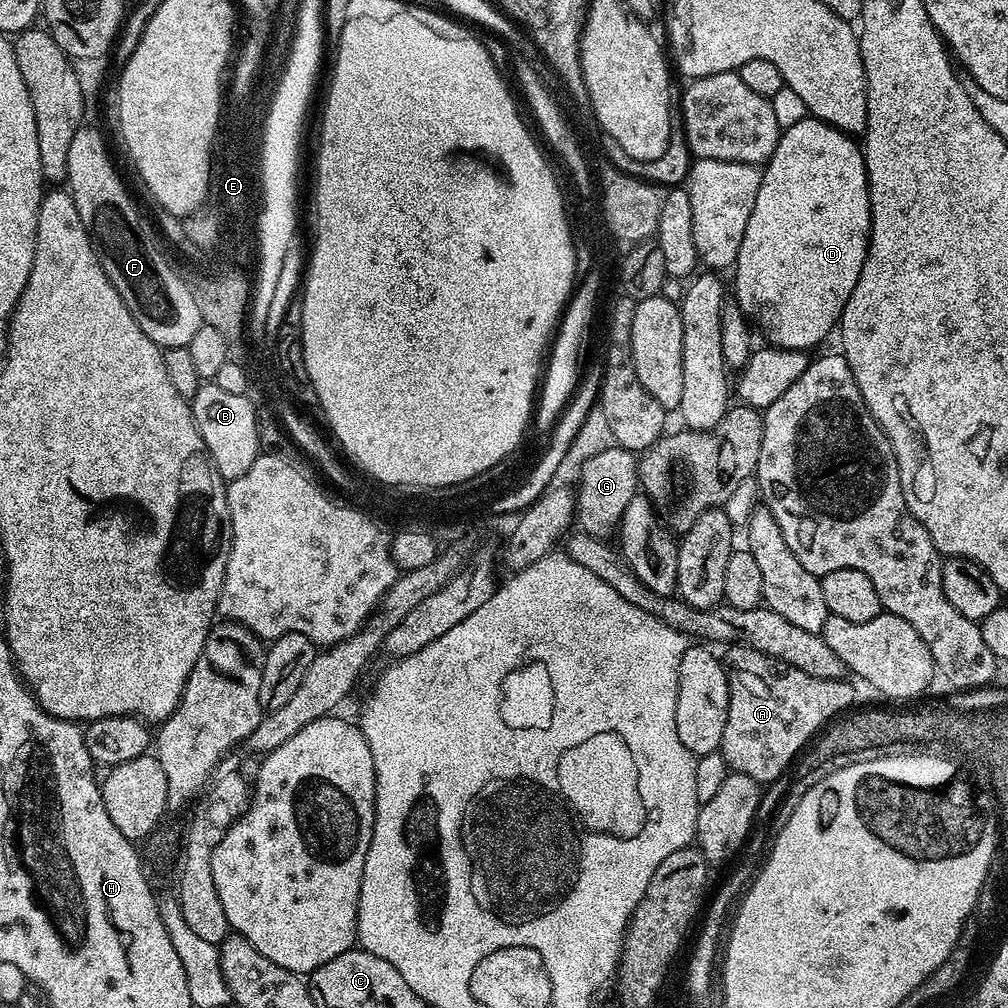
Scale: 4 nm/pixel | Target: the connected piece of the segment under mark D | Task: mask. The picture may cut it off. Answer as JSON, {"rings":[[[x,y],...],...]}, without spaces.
{"rings":[[[807,118],[800,122],[790,126],[789,128],[783,129],[780,133],[780,141],[778,146],[774,150],[774,154],[769,158],[768,163],[763,165],[762,171],[764,177],[762,178],[762,186],[758,186],[758,198],[754,198],[754,214],[750,214],[750,222],[746,222],[746,234],[742,234],[742,250],[738,250],[738,269],[740,268],[740,293],[734,296],[734,302],[744,312],[744,315],[748,317],[749,321],[765,336],[767,343],[774,348],[789,348],[790,350],[798,350],[803,352],[805,350],[812,350],[815,344],[820,344],[828,335],[833,335],[834,329],[839,325],[840,315],[842,310],[846,306],[846,302],[850,298],[850,294],[854,294],[854,286],[858,286],[858,274],[862,274],[862,266],[866,262],[866,254],[868,253],[868,236],[872,232],[872,211],[870,210],[870,198],[868,197],[868,175],[866,174],[866,166],[864,165],[864,153],[861,145],[856,144],[851,135],[847,132],[843,132],[842,129],[836,128],[832,124],[827,124],[821,120],[815,118]]]}

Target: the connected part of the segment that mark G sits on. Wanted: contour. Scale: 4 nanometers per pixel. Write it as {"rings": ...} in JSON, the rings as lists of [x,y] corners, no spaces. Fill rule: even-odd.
{"rings":[[[611,446],[596,452],[580,468],[580,481],[574,484],[576,497],[575,523],[579,531],[599,540],[608,540],[619,529],[620,519],[630,506],[630,498],[638,495],[638,460],[625,448]]]}

